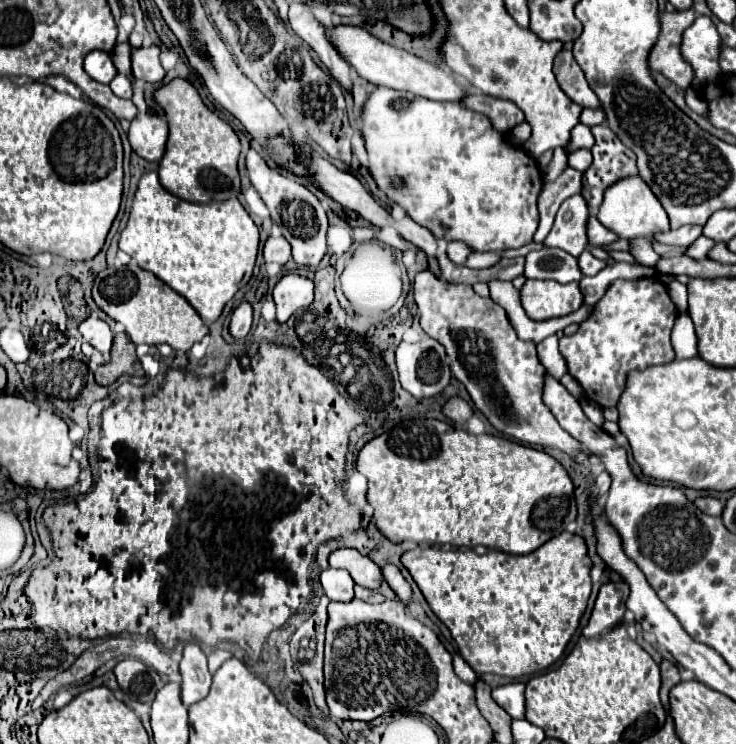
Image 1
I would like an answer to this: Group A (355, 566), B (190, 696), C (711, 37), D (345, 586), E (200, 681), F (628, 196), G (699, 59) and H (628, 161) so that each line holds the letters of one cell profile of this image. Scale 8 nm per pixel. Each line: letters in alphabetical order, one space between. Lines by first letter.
A
B E
C G
D
F
H

